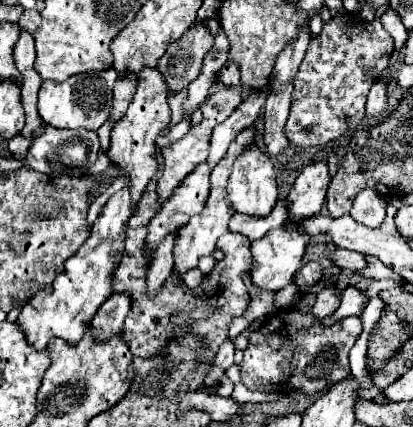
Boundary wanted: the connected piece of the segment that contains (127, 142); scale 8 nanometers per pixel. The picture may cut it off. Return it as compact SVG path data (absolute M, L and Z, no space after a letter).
M144 68L140 74L140 80L136 84L136 92L134 98L124 114L124 118L120 122L116 122L112 128L112 136L110 136L110 150L108 156L110 160L122 168L124 174L130 176L130 194L132 200L138 202L148 180L156 174L158 170L158 162L156 162L156 154L154 154L154 144L156 138L164 134L166 126L170 124L170 106L168 106L168 86L164 84L164 76L160 76L158 68Z

